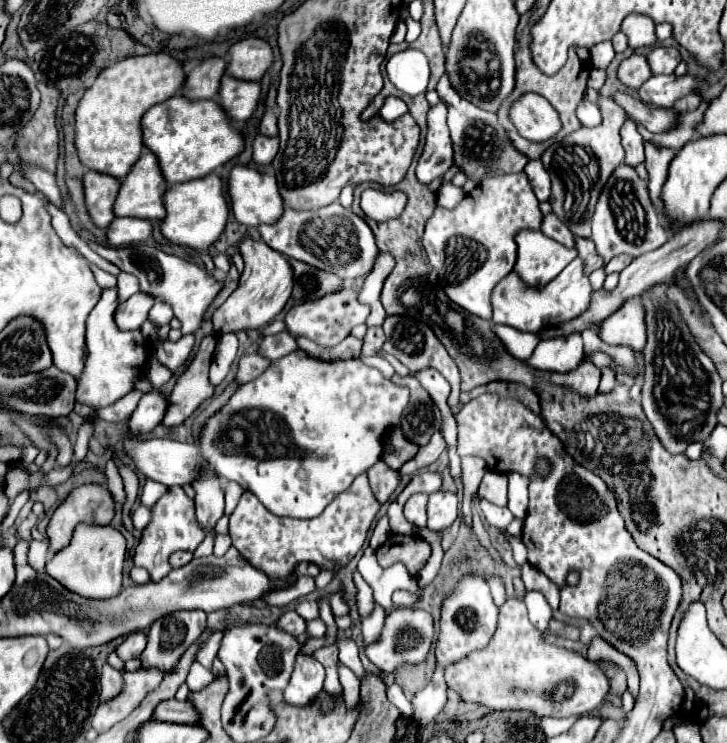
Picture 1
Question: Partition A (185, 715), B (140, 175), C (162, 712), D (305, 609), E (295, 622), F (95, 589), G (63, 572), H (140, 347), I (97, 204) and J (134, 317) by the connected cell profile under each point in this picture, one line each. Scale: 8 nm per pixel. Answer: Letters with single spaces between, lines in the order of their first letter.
A C
B
D
E
F G
H
I
J

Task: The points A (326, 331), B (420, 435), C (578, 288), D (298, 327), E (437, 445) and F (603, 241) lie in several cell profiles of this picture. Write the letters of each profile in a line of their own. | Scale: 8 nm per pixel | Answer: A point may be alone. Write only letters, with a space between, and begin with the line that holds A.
A D
B
C
E
F

